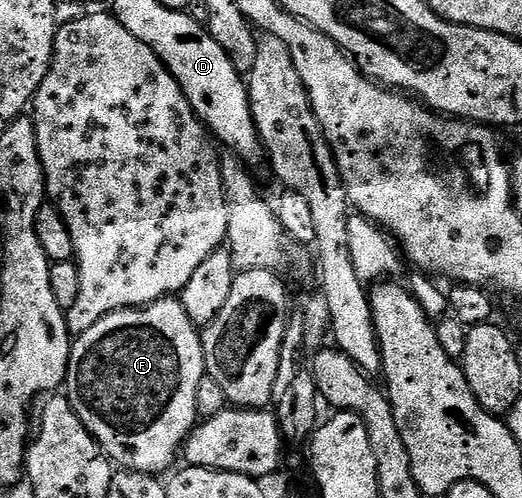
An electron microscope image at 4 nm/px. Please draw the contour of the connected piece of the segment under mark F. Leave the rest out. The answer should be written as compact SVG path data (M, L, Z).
M168 298L146 308L122 308L74 337L65 395L73 410L77 410L77 418L81 418L116 469L163 474L175 456L177 460L188 434L200 419L197 386L201 386L204 375L200 329L185 314L182 299Z

